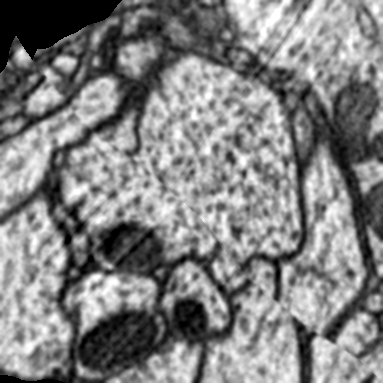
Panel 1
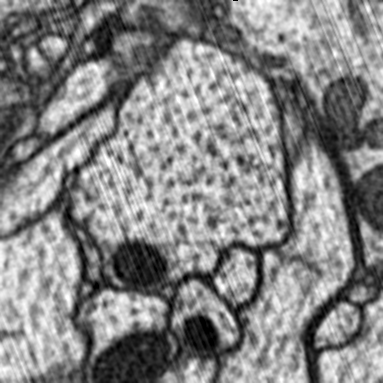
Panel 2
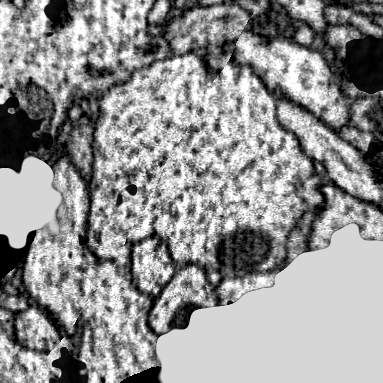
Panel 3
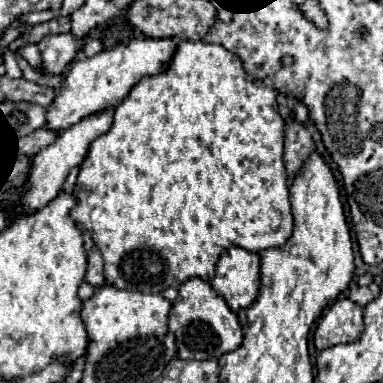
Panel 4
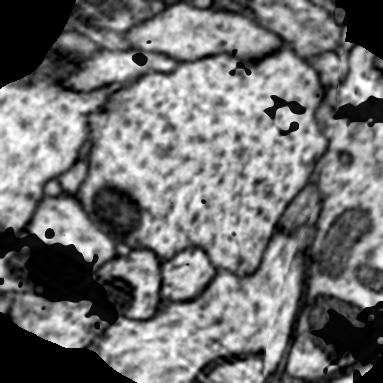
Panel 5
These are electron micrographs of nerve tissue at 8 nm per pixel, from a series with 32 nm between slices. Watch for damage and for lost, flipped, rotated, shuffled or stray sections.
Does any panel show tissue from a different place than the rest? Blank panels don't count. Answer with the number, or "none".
none

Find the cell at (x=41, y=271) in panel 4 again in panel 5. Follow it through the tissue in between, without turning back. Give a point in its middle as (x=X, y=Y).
(x=7, y=139)

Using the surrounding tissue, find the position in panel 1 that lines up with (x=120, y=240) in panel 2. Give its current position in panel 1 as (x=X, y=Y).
(x=114, y=224)

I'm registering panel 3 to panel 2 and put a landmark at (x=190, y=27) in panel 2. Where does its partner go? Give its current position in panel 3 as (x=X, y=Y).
(x=185, y=41)

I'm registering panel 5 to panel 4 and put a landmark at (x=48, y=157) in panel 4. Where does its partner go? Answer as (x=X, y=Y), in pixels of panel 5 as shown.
(x=105, y=59)

